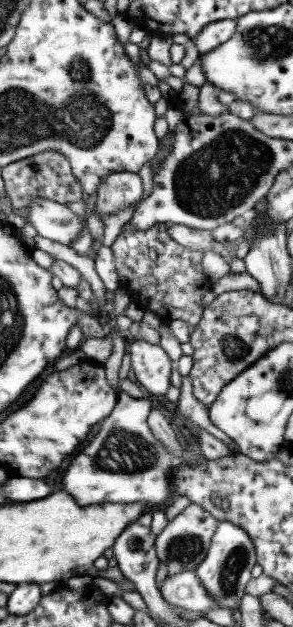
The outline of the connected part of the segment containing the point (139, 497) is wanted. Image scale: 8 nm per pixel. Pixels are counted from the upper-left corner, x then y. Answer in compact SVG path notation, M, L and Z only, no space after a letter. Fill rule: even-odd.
M119 391L117 405L99 423L93 441L77 453L69 469L63 475L63 491L77 497L79 505L101 505L101 503L143 503L147 507L171 505L175 489L169 485L169 471L179 465L175 457L157 441L147 425L151 403L147 399L133 399Z

